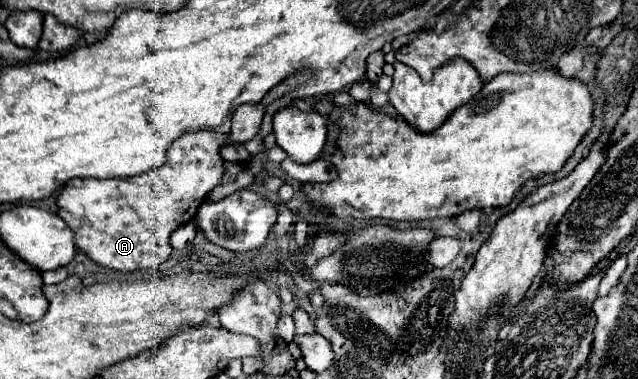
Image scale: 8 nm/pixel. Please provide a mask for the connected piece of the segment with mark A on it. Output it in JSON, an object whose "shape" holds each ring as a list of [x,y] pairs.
{"shape":[[[194,131],[176,139],[176,143],[172,143],[172,147],[168,149],[166,163],[148,173],[122,179],[92,179],[92,177],[70,179],[58,197],[58,215],[74,231],[76,247],[82,249],[92,261],[118,271],[158,267],[172,253],[170,245],[172,231],[192,221],[194,215],[198,213],[198,207],[220,183],[224,175],[224,159],[220,155],[220,147],[224,143],[230,143],[228,135],[216,131]]]}

